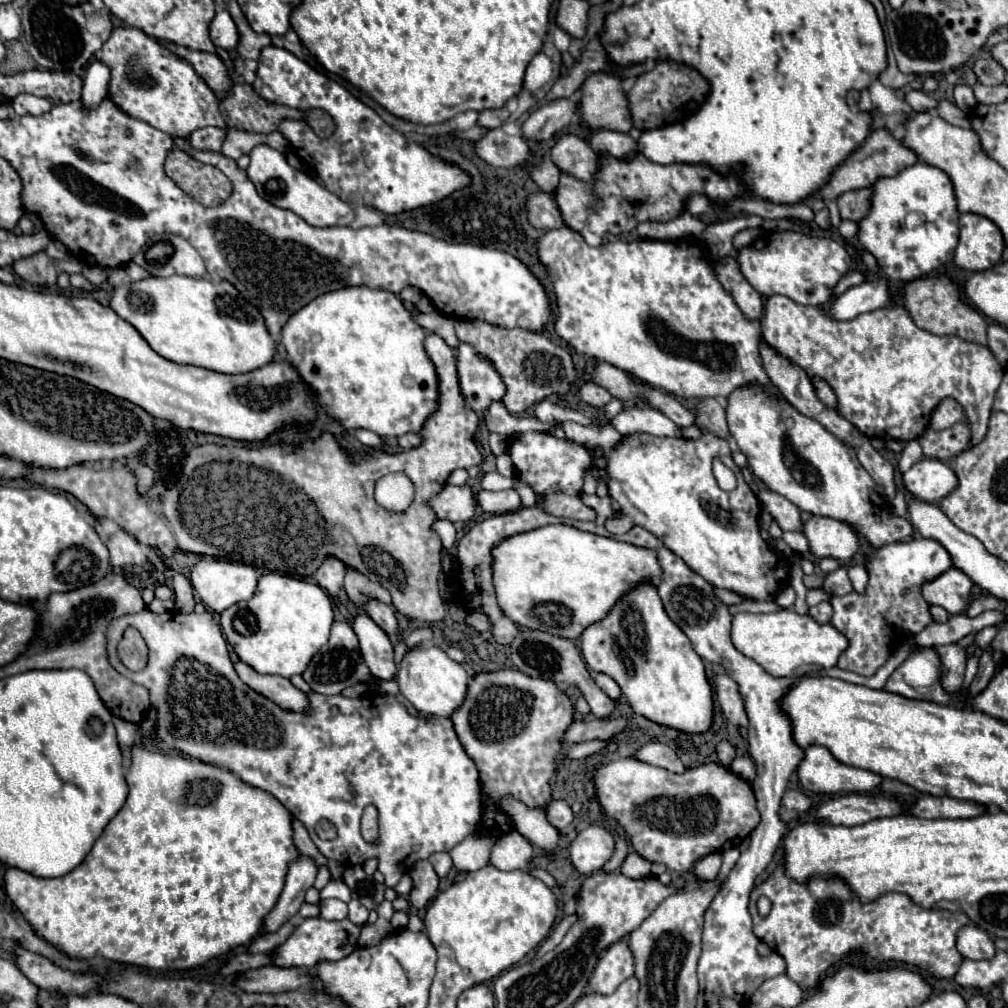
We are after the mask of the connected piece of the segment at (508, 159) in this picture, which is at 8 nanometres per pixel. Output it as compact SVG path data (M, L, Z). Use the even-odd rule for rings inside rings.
M501 128L489 130L489 134L475 144L475 152L495 168L525 166L531 154L519 136L509 136Z

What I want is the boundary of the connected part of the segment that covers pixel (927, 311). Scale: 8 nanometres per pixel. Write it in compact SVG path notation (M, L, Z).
M945 276L915 280L915 282L907 284L905 298L899 304L905 306L911 314L911 318L915 320L915 324L919 328L927 330L927 332L933 332L933 334L939 334L939 336L953 334L953 336L959 336L963 340L987 344L987 322L985 322L985 318L975 308L971 308L969 304L963 304L959 300L959 292L957 292L955 284Z

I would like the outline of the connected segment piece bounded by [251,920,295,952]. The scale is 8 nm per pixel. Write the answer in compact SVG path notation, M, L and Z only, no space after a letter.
M289 920L289 922L285 922L277 932L271 932L271 934L267 934L267 936L259 936L259 938L251 944L251 952L273 952L273 950L279 948L293 932L295 932L295 924Z

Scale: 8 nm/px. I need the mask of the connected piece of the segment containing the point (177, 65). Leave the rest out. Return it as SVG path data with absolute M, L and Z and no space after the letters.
M115 28L103 44L99 60L111 70L109 100L125 114L181 138L187 138L197 128L225 126L217 96L195 72L191 62L173 54L143 30Z

